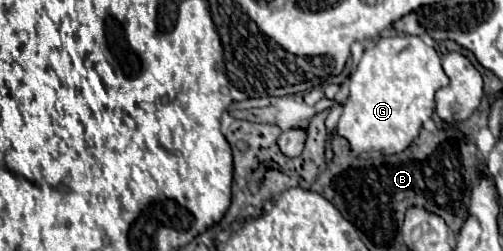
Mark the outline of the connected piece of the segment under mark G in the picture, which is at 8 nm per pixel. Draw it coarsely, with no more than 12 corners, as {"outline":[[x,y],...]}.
{"outline":[[381,37],[349,81],[337,131],[399,153],[447,75],[421,37]]}

